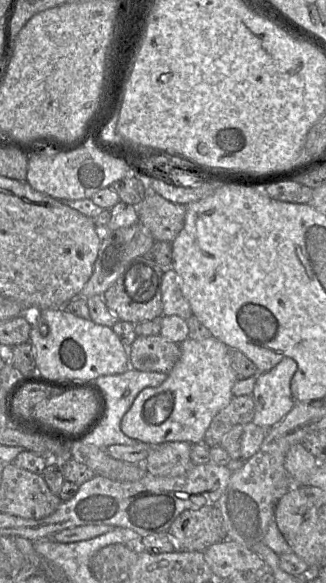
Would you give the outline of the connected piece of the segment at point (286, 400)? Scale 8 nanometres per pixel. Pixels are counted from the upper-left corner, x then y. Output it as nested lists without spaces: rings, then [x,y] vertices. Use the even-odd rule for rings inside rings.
[[[284,357],[275,367],[259,372],[251,394],[255,403],[255,424],[266,429],[280,422],[295,404],[291,392],[291,379],[297,363]]]

